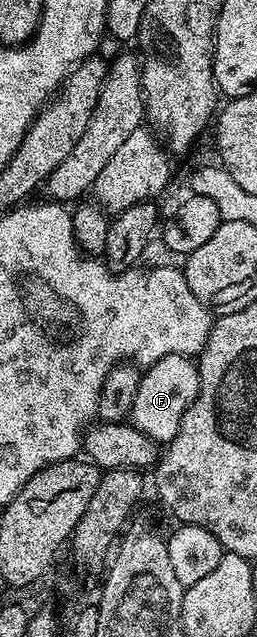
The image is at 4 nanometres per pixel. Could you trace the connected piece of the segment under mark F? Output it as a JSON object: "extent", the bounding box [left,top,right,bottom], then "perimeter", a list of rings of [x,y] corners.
{"extent":[130,353,200,443],"perimeter":[[[175,353],[158,359],[143,370],[138,395],[130,414],[131,424],[141,429],[151,441],[167,443],[178,435],[186,411],[200,390],[200,370],[190,357]]]}

